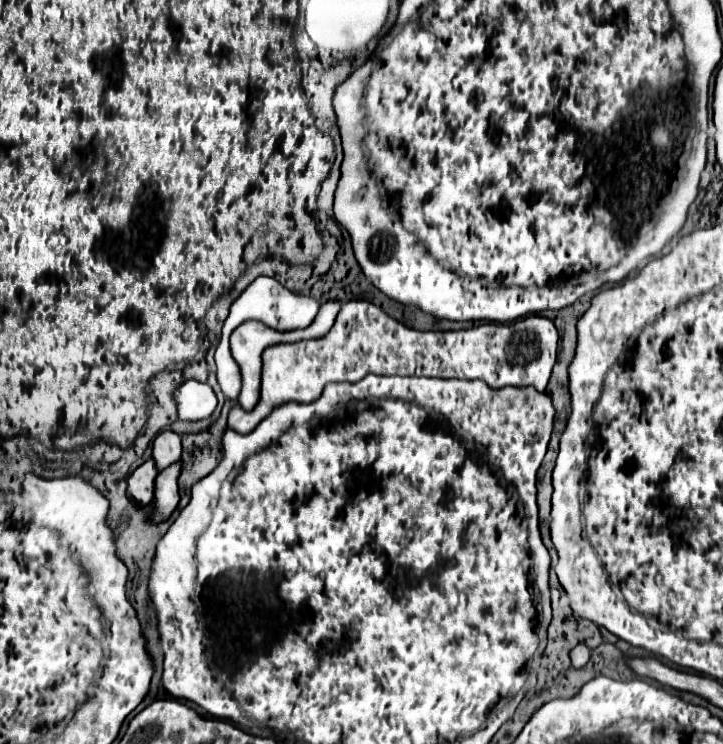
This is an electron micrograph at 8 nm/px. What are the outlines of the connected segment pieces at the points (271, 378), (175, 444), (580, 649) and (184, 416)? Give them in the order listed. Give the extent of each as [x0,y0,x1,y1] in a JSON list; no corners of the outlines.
[[229,300,559,434],[153,430,181,470],[571,644,591,668],[173,380,217,422]]

